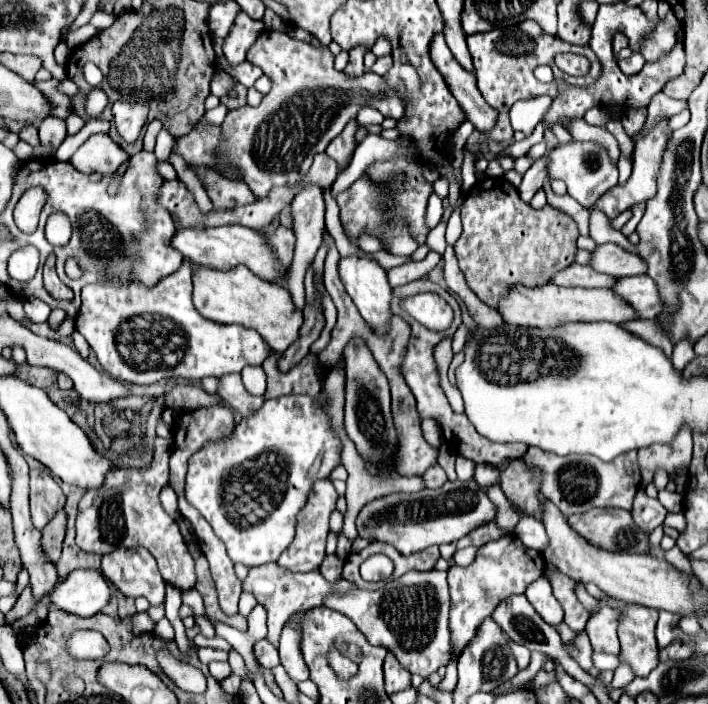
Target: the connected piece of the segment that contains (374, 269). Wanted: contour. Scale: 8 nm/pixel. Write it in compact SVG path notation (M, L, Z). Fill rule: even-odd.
M350 255L350 257L342 257L338 263L338 271L340 271L340 279L346 287L346 293L352 297L354 305L358 307L360 315L368 321L368 325L376 331L376 333L384 333L390 321L390 299L392 299L392 287L388 285L386 279L386 271L378 265L376 259L370 257L358 257L358 255Z

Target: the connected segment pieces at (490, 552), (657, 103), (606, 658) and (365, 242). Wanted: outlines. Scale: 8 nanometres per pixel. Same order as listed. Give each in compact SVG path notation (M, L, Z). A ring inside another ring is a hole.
M506 535L498 541L490 541L484 547L478 549L476 559L468 567L452 565L448 569L448 585L450 585L450 597L452 597L452 615L450 615L450 631L452 631L452 643L454 653L458 649L464 649L468 641L476 635L478 627L486 617L492 615L496 605L504 601L504 597L522 595L524 589L544 575L544 563L532 557L524 545L514 535Z
M656 93L648 105L648 125L652 125L660 115L664 117L672 117L676 113L680 113L682 109L686 107L686 101L676 101L676 99L670 99L662 93Z
M594 655L592 661L594 661L594 667L598 667L600 671L604 671L604 669L614 671L618 667L618 657L616 655L602 655L602 657Z
M362 235L358 247L360 247L364 253L378 253L378 251L382 251L382 243L380 243L378 239L370 237L370 235Z

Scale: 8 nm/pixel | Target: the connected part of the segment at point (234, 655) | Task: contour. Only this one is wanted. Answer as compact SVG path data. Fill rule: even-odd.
M230 651L230 667L232 667L232 671L238 675L238 677L242 677L244 679L244 659L242 659L242 655L238 653L238 651Z

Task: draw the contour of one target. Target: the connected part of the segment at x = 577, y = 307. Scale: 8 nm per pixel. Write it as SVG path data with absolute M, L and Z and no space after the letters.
M552 283L540 287L526 287L526 285L512 285L508 293L498 301L496 311L510 325L524 325L524 327L554 327L568 321L610 321L610 323L624 323L636 319L632 307L628 307L620 297L616 297L610 289L570 289L558 287Z

